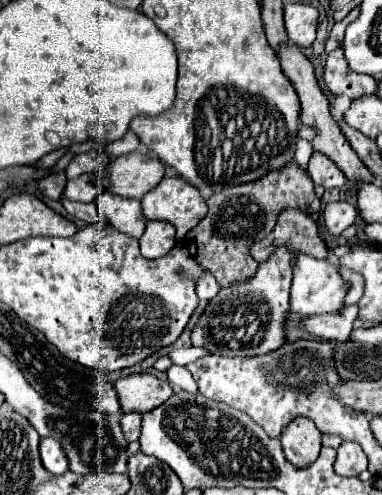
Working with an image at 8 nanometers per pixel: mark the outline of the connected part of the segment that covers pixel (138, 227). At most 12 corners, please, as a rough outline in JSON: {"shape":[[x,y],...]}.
{"shape":[[103,192],[95,204],[103,218],[133,238],[145,232],[139,200]]}

